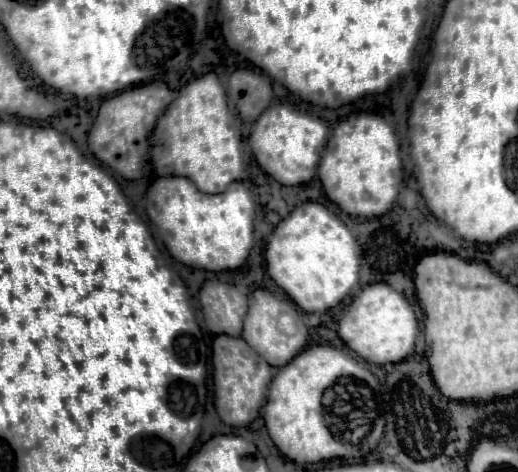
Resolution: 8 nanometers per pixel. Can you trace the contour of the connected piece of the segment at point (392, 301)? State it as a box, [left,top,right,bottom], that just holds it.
[339,284,417,364]

